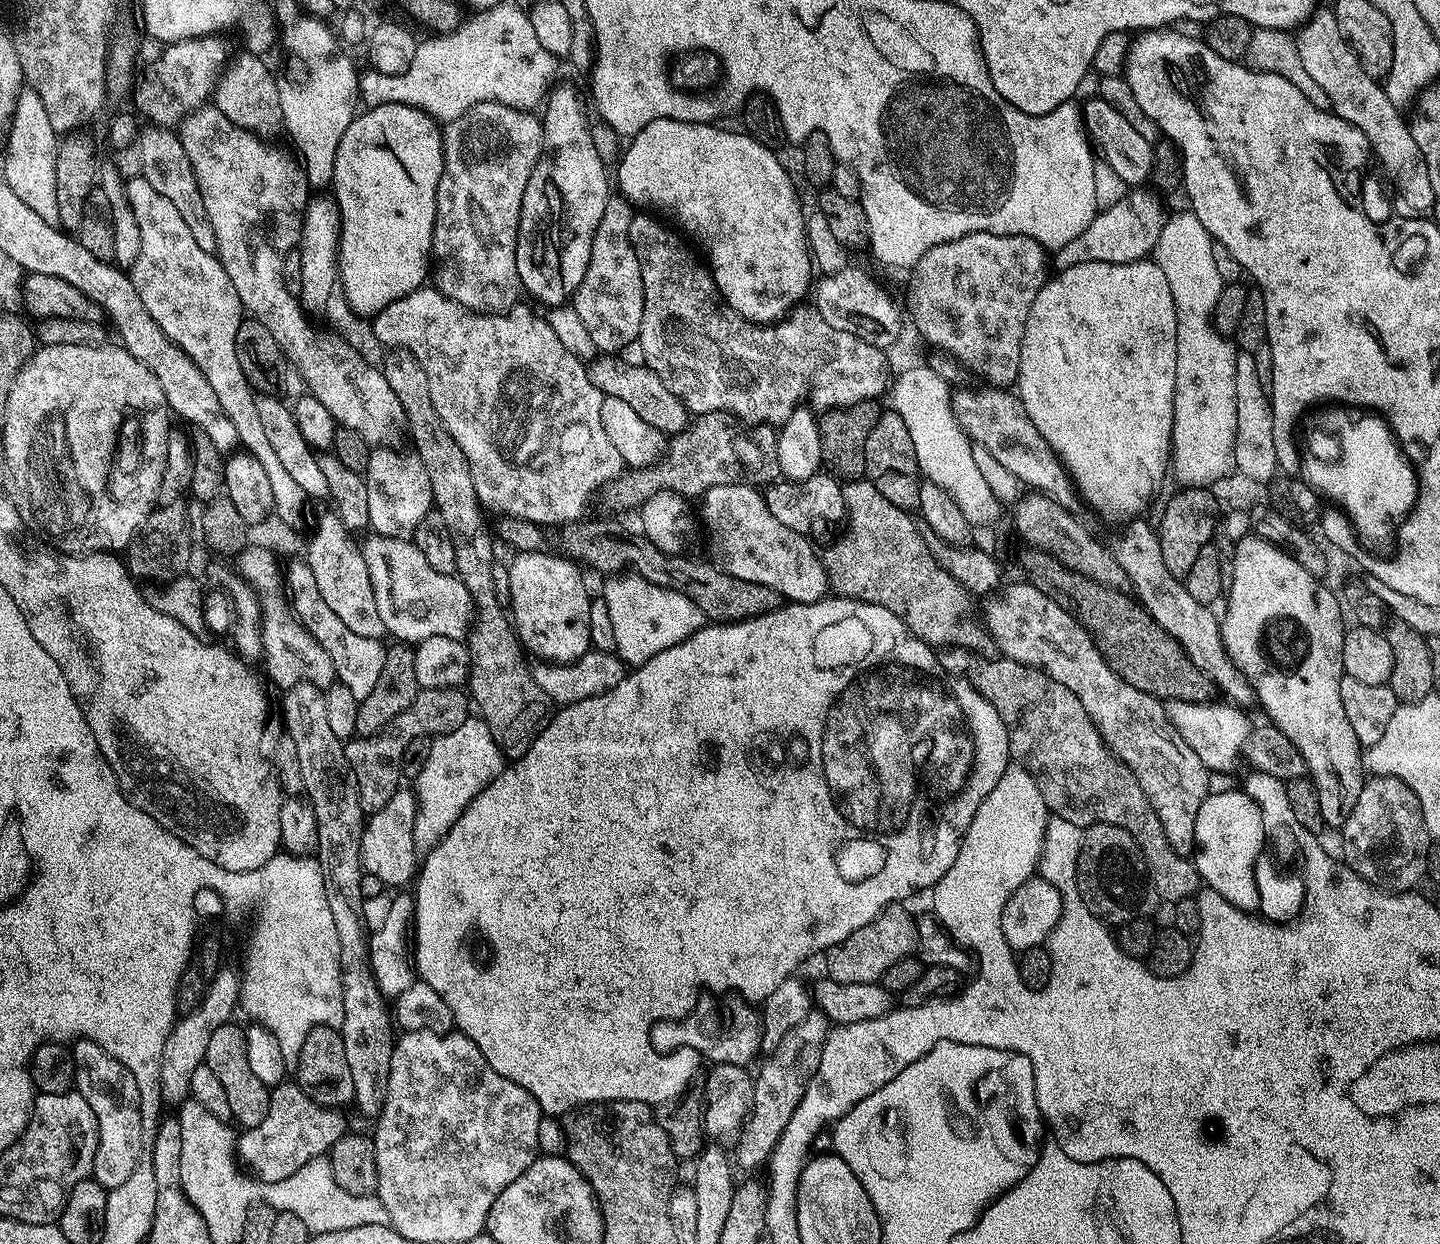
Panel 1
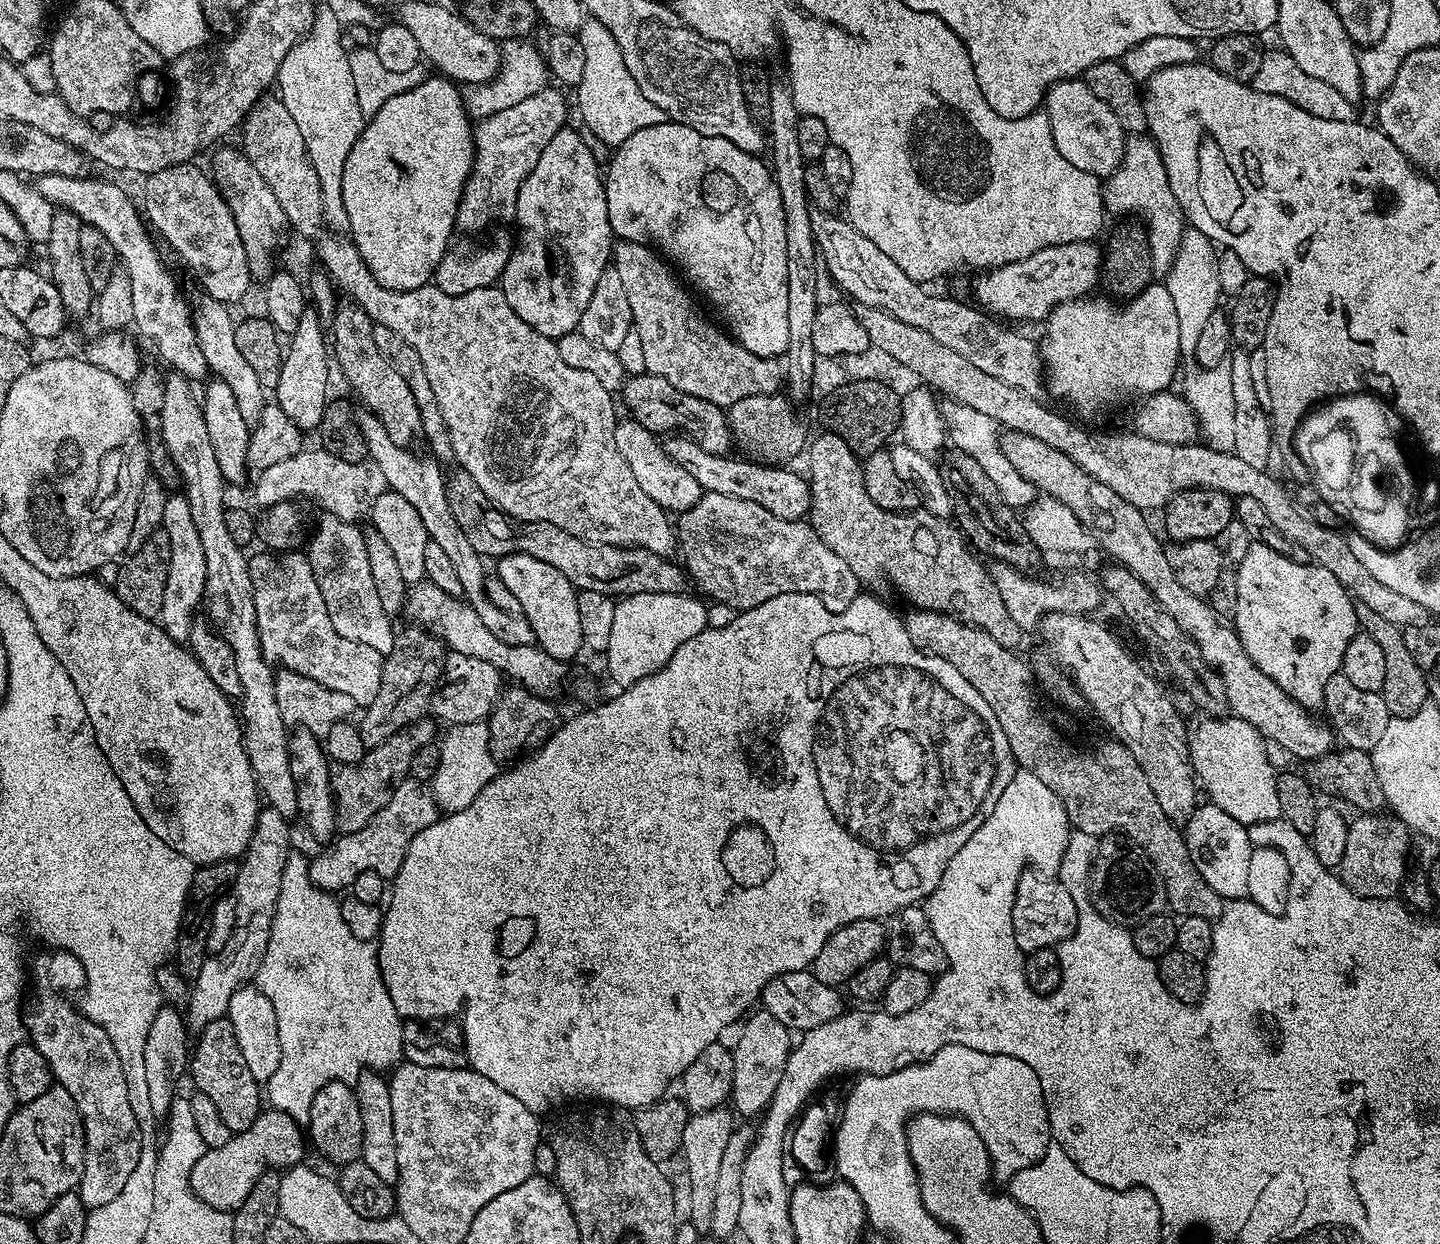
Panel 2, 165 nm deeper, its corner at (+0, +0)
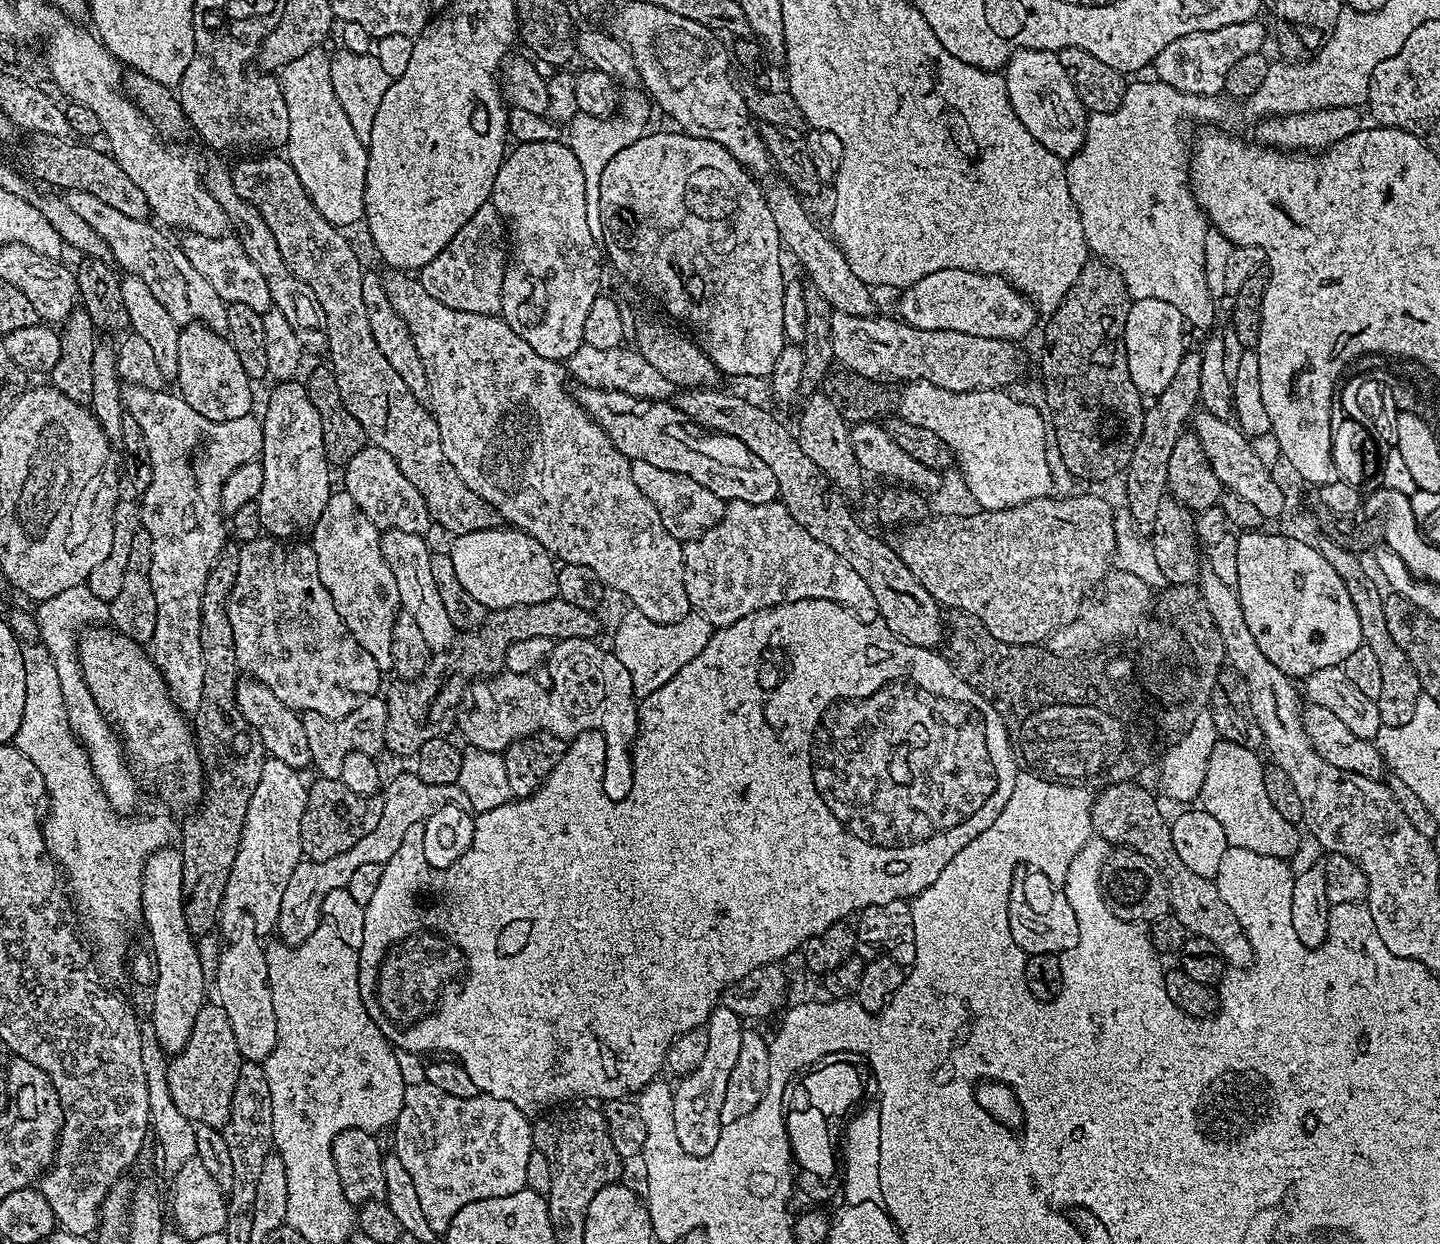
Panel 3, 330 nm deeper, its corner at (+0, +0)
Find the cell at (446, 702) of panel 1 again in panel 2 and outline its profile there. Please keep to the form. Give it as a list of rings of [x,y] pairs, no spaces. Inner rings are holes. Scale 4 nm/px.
[[[399,732],[398,734],[394,734],[390,738],[386,740],[386,742],[382,742],[376,748],[369,748],[365,751],[364,759],[360,761],[359,764],[336,764],[332,770],[332,795],[336,798],[336,826],[337,829],[341,833],[347,834],[350,832],[357,832],[358,830],[362,830],[362,826],[366,826],[366,822],[370,822],[370,818],[374,818],[374,814],[376,813],[377,808],[381,808],[382,806],[386,806],[386,802],[390,802],[390,798],[394,794],[394,790],[403,782],[403,780],[409,775],[408,771],[408,759],[411,757],[412,753],[416,751],[417,748],[420,747],[422,740],[421,737],[418,738],[416,736],[408,736],[412,734],[405,734],[404,732]]]

